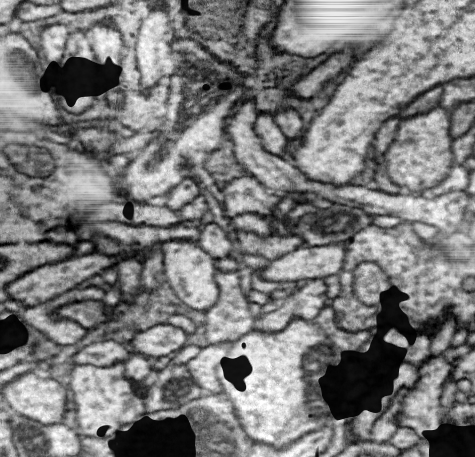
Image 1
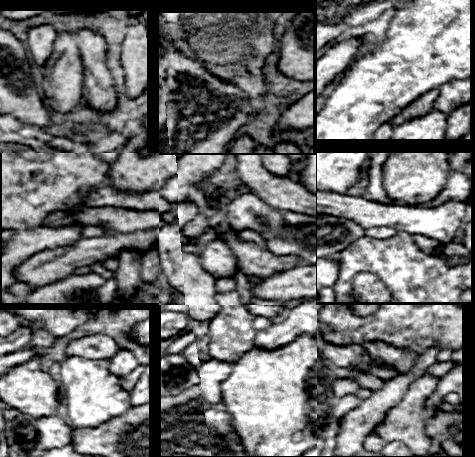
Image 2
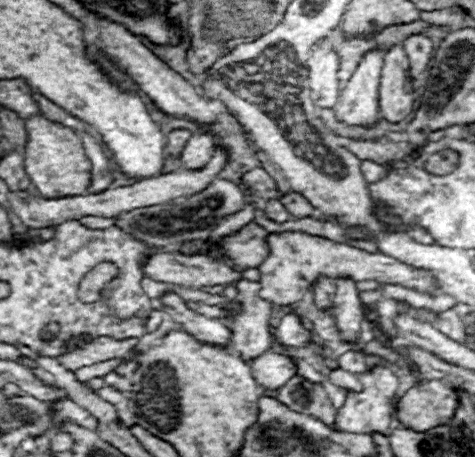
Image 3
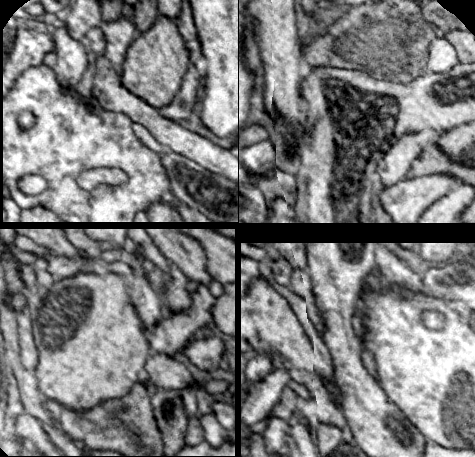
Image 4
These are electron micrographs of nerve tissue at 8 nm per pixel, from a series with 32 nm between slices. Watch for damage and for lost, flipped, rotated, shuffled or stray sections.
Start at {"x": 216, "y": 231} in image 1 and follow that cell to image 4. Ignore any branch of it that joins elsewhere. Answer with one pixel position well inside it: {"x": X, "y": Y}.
{"x": 67, "y": 138}

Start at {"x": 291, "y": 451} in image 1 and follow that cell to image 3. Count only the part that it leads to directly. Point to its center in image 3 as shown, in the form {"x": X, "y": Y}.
{"x": 164, "y": 454}

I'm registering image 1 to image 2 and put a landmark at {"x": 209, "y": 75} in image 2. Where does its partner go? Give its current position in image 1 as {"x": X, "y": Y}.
{"x": 212, "y": 49}

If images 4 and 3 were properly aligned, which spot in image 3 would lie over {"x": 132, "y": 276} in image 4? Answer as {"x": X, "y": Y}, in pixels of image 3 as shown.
{"x": 184, "y": 324}

